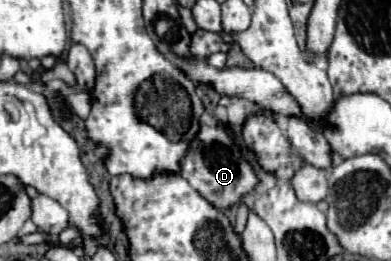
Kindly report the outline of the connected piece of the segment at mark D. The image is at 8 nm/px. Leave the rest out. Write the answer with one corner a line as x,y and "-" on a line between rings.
201,126
199,134
191,142
191,148
181,164
181,176
187,178
187,182
207,202
217,206
217,210
221,210
221,212
243,202
243,198
247,194
251,194
259,184
259,178
257,178
257,172
253,170
253,166
245,160
241,150
233,144
231,136
223,128
217,128
217,126
215,128

